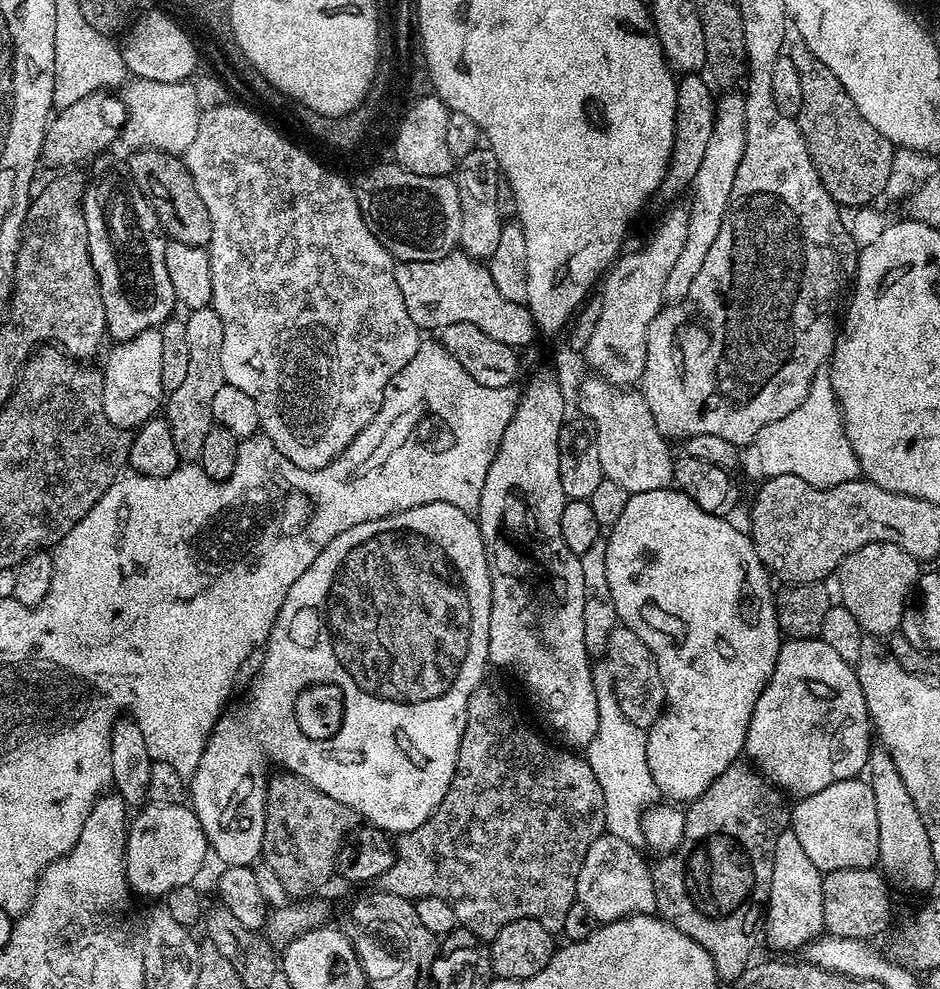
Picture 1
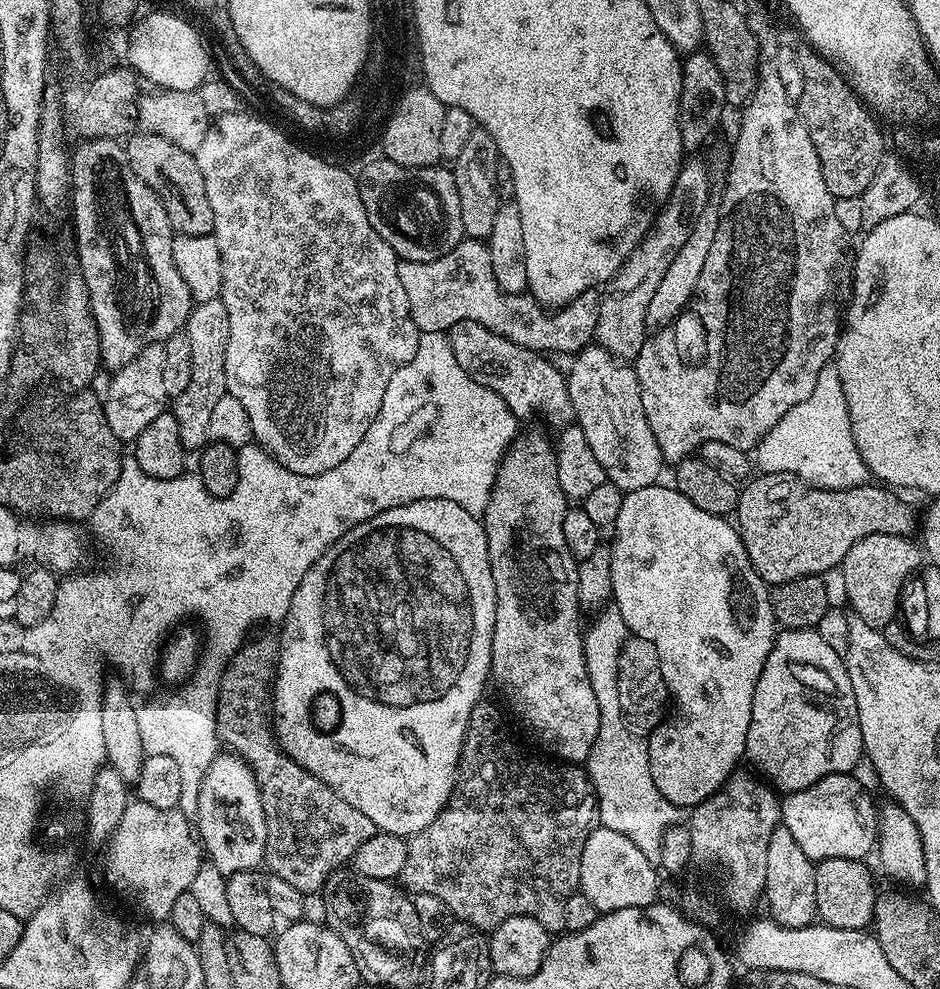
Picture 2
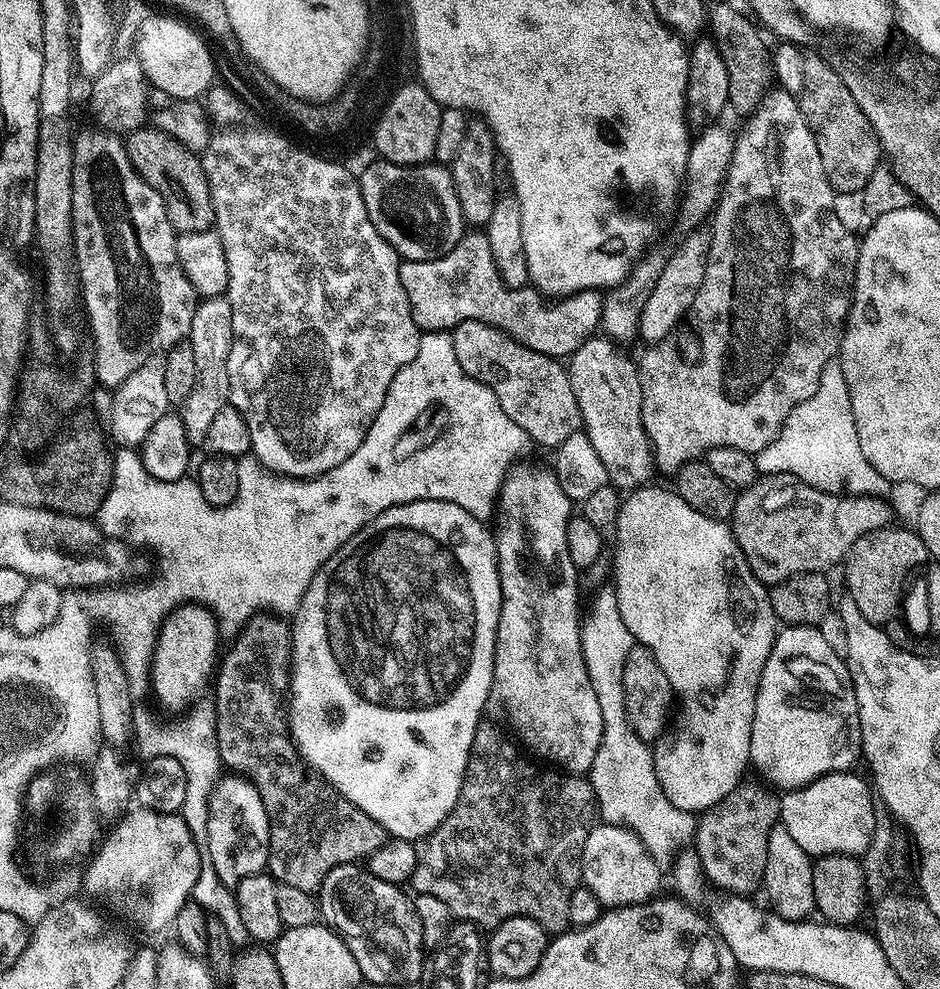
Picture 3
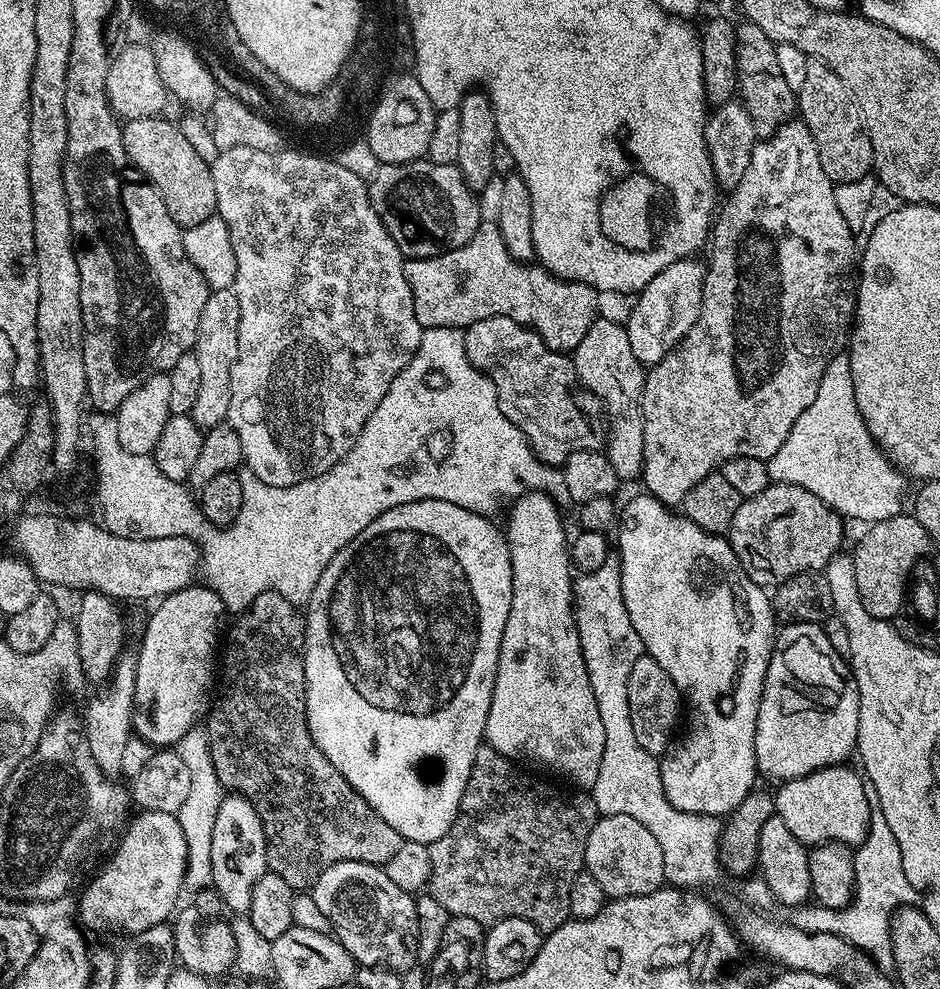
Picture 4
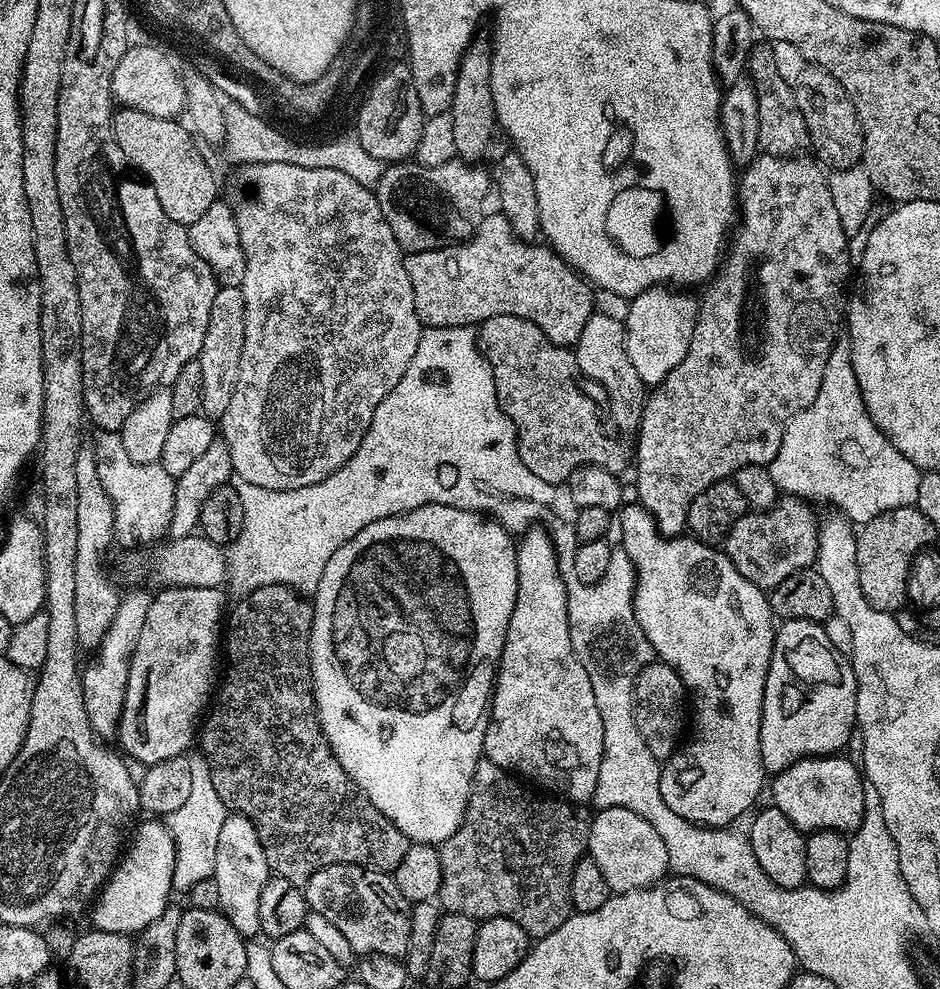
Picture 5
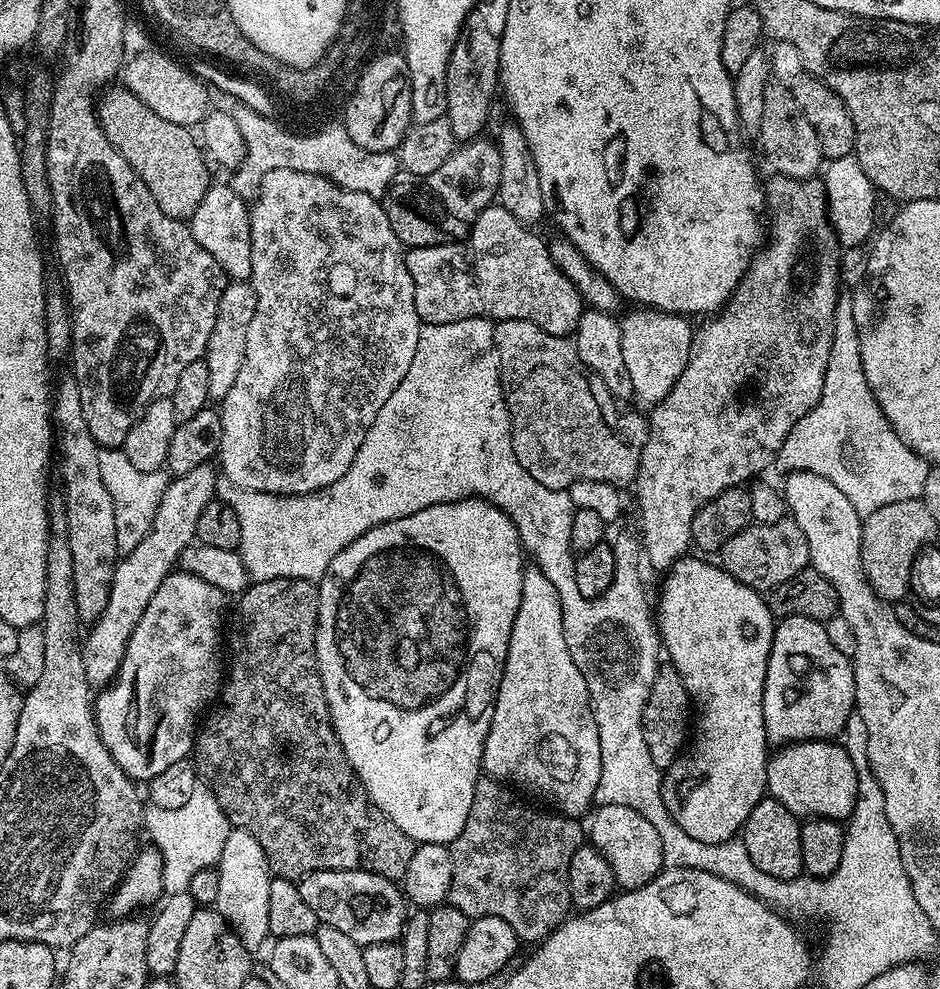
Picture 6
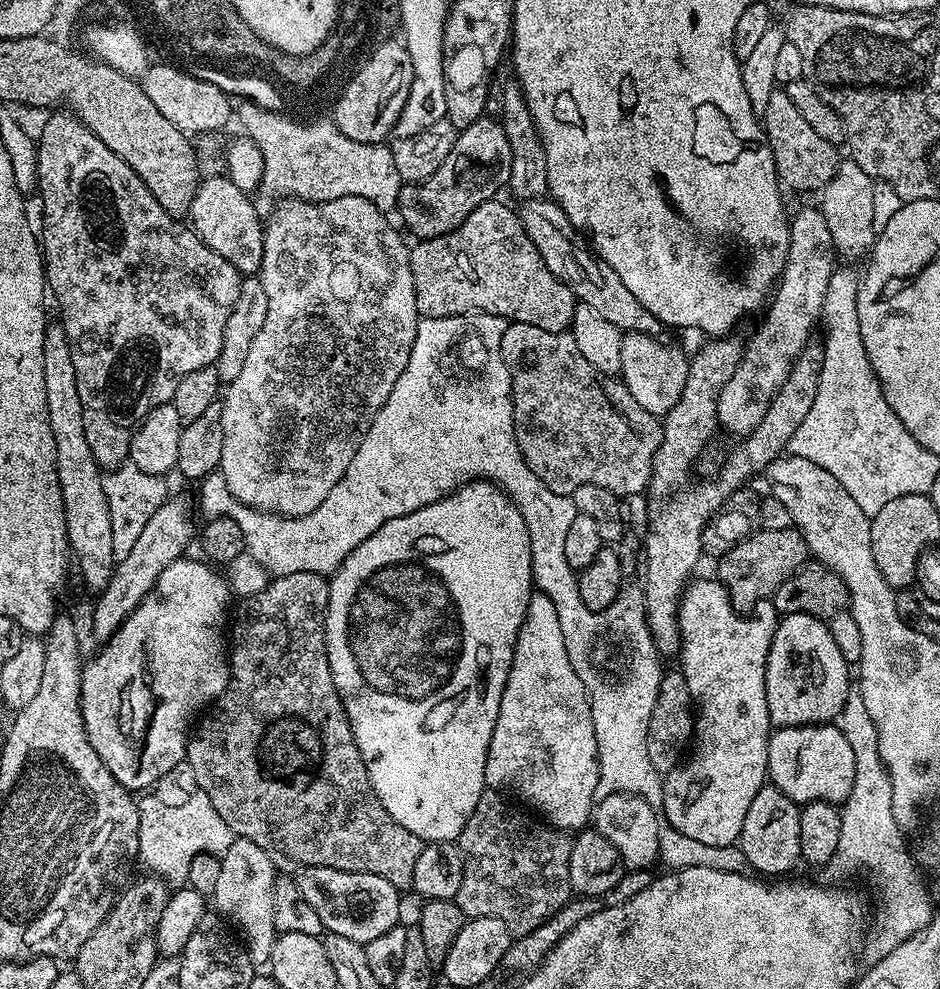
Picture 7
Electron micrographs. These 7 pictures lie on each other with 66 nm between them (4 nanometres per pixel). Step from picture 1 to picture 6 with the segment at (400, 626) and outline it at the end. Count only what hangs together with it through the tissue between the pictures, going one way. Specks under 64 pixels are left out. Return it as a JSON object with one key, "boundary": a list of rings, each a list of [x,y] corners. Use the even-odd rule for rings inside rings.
{"boundary":[[[473,498],[435,504],[426,510],[418,510],[418,514],[366,530],[362,538],[354,538],[354,542],[350,542],[350,546],[346,546],[334,562],[330,562],[326,574],[318,581],[320,605],[316,623],[316,661],[336,737],[340,739],[350,766],[378,810],[390,817],[398,830],[419,843],[451,845],[458,834],[462,834],[462,826],[466,826],[476,783],[482,775],[482,750],[496,709],[496,691],[506,666],[506,650],[514,630],[514,618],[518,618],[518,606],[522,602],[525,567],[526,553],[514,522],[489,500]],[[229,831],[226,846],[222,846],[222,858],[218,865],[218,896],[215,909],[232,927],[233,932],[249,950],[256,950],[269,939],[267,910],[270,907],[270,882],[273,873],[268,866],[268,859],[258,846],[258,842],[248,832]]]}

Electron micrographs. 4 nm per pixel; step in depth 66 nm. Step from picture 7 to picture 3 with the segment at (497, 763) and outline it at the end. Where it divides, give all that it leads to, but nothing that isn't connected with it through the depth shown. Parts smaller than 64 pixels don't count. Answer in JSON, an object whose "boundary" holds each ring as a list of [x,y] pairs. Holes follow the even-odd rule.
{"boundary":[[[513,471],[500,488],[494,535],[502,606],[496,631],[488,708],[508,723],[507,731],[512,731],[511,735],[525,749],[528,747],[533,757],[541,756],[536,758],[568,774],[588,774],[592,771],[594,754],[598,754],[598,746],[602,742],[602,710],[598,707],[594,686],[590,686],[590,674],[582,654],[582,607],[580,592],[576,589],[578,569],[574,562],[570,562],[570,550],[566,550],[568,521],[574,515],[572,508],[573,500],[564,493],[551,471]]]}

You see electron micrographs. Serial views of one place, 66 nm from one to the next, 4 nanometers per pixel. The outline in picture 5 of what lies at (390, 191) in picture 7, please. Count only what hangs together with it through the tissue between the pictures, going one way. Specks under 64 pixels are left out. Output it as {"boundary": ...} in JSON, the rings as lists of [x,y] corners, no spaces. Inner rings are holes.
{"boundary":[[[230,99],[224,100],[222,118],[224,119],[223,147],[228,148],[229,158],[237,160],[237,165],[290,162],[294,166],[342,170],[342,174],[350,174],[354,182],[367,188],[379,184],[380,175],[384,173],[385,165],[382,161],[374,158],[374,154],[362,150],[360,141],[351,135],[344,136],[341,140],[328,140],[325,144],[295,144],[280,133],[283,131],[275,123],[269,122],[261,114],[251,113],[250,110],[246,110],[244,106]]]}

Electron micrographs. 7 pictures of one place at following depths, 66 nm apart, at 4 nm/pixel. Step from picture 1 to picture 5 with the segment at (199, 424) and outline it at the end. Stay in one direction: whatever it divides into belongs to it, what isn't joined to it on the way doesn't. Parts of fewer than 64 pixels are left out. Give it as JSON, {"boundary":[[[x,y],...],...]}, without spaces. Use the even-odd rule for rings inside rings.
{"boundary":[[[217,287],[214,306],[210,306],[210,322],[206,326],[206,338],[202,338],[202,350],[198,357],[202,366],[200,412],[209,418],[222,418],[226,414],[226,406],[230,406],[230,398],[234,398],[234,386],[238,382],[245,338],[246,302],[239,288]]]}

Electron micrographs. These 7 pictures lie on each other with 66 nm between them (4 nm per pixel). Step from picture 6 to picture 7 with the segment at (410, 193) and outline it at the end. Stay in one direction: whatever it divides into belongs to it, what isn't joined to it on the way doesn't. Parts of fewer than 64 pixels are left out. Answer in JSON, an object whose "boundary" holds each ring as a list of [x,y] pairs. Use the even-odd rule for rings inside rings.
{"boundary":[[[485,114],[470,126],[459,129],[454,150],[446,154],[446,162],[442,162],[430,178],[401,187],[396,208],[401,222],[416,235],[417,241],[456,231],[482,202],[493,199],[499,193],[496,191],[507,185],[512,161],[510,141],[499,119],[492,117],[491,120],[490,116]]]}

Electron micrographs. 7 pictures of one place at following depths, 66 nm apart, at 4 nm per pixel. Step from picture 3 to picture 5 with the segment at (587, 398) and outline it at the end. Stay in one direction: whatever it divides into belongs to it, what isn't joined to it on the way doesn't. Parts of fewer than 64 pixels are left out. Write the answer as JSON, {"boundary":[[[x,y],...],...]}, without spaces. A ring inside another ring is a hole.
{"boundary":[[[597,311],[586,322],[578,342],[574,345],[574,351],[581,377],[598,382],[598,386],[606,390],[610,414],[617,428],[624,434],[635,433],[644,413],[646,386],[635,372],[634,365],[630,362],[630,354],[626,354],[623,323],[617,317],[615,320],[614,317]]]}

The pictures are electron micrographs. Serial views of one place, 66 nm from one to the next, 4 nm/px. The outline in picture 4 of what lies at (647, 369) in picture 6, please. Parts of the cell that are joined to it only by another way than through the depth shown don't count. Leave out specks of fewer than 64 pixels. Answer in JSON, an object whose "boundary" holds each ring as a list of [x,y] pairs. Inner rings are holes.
{"boundary":[[[689,258],[679,260],[666,270],[654,274],[650,282],[635,297],[636,305],[626,319],[630,350],[634,350],[634,358],[645,366],[662,362],[670,350],[679,346],[682,337],[698,322],[698,314],[702,310],[702,290],[704,289],[704,273],[706,264],[703,259]]]}

